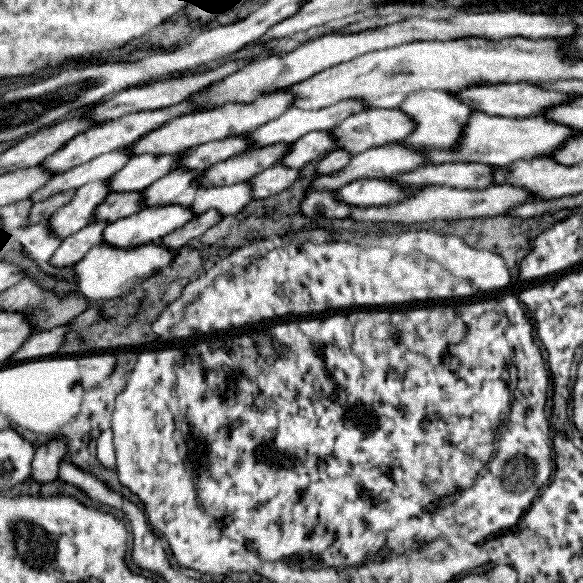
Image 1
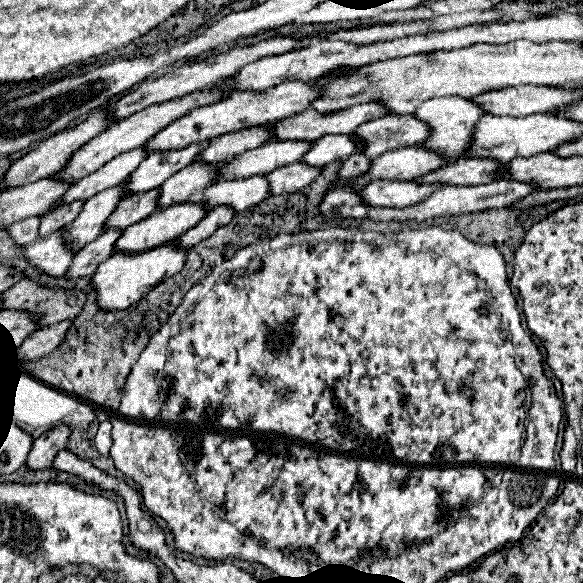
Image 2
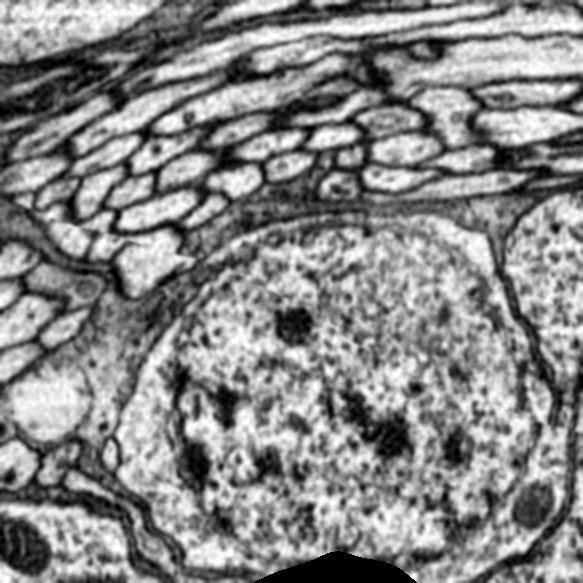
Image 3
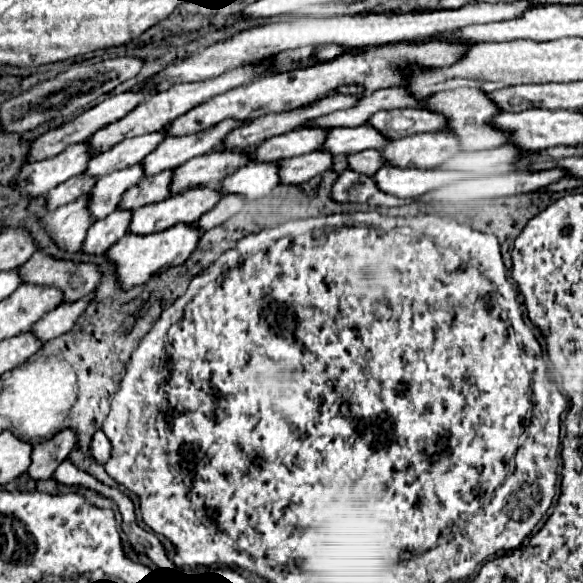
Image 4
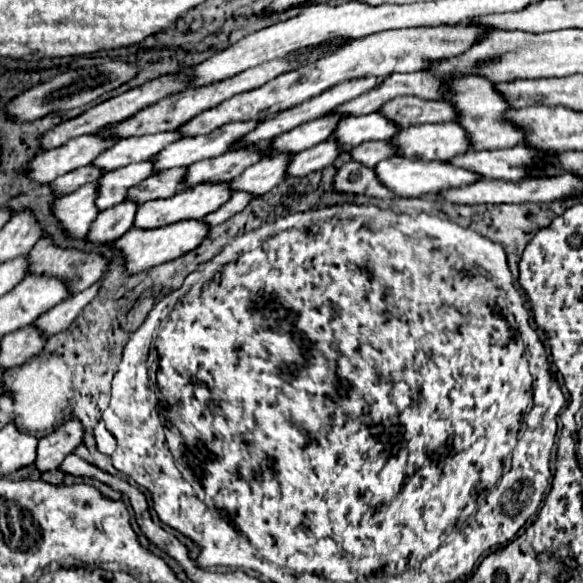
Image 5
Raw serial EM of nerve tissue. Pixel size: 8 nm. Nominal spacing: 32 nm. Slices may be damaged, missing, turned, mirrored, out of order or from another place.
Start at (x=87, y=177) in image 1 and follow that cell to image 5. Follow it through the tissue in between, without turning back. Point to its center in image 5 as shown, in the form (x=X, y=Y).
(x=141, y=149)

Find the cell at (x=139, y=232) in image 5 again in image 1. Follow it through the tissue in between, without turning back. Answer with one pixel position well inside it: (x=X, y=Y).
(x=107, y=273)

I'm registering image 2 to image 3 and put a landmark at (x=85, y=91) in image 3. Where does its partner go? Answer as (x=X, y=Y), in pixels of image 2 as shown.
(x=93, y=103)

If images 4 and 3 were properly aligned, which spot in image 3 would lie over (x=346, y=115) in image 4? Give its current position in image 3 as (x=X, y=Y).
(x=336, y=111)

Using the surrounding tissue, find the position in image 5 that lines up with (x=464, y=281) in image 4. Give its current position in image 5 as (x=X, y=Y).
(x=470, y=286)

